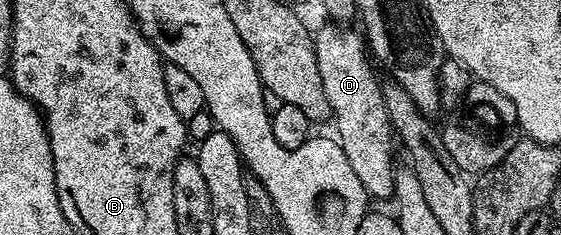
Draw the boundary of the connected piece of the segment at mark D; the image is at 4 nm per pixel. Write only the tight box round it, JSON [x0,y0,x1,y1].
[313,21,395,200]

